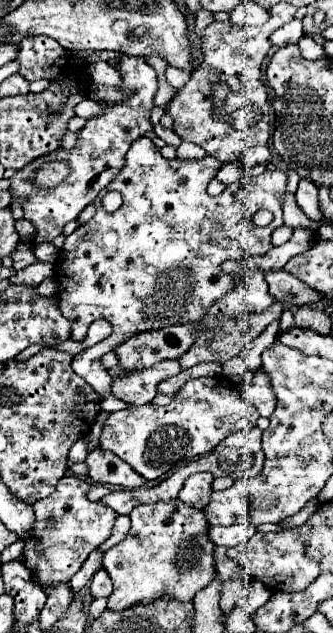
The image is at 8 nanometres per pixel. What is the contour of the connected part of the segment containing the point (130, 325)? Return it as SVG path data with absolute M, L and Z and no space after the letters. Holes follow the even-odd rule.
M139 137L125 157L125 167L107 185L107 191L119 191L123 195L123 205L115 213L107 213L101 205L101 195L95 199L97 213L85 225L79 225L67 239L59 253L59 263L55 265L57 277L57 295L59 309L63 317L71 321L71 337L83 341L89 325L103 317L113 325L113 333L93 345L83 349L77 357L73 357L73 371L81 375L103 399L111 395L111 375L99 363L101 355L113 351L119 343L123 343L129 335L149 329L159 329L171 323L187 323L199 321L207 307L211 307L223 293L227 293L233 285L233 279L223 273L221 263L227 259L241 259L245 255L263 255L271 245L271 233L283 225L281 205L287 185L287 173L283 171L265 171L259 177L241 177L231 183L219 197L207 195L207 185L215 177L219 169L219 161L213 157L205 157L199 161L183 161L183 159L165 159L159 153L159 147L153 145L151 139ZM257 209L269 209L275 219L267 227L255 227L253 215Z

